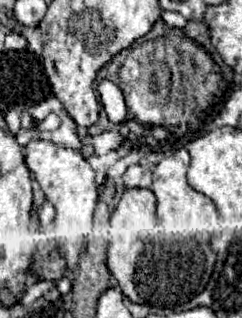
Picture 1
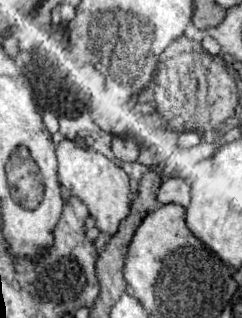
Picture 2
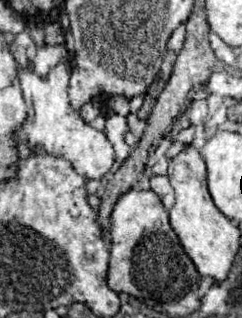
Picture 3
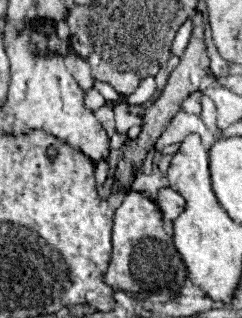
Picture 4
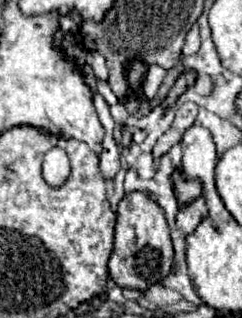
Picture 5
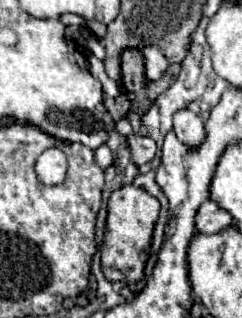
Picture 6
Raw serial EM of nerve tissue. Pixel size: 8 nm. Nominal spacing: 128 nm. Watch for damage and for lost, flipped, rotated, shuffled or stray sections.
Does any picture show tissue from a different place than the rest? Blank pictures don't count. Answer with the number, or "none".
none

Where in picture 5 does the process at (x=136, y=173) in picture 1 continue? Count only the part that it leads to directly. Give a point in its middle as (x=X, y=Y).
(x=189, y=216)

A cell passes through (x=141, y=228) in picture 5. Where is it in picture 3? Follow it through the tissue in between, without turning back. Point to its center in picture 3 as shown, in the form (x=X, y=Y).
(x=147, y=259)

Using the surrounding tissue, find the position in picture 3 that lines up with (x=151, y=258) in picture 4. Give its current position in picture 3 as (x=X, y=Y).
(x=150, y=259)

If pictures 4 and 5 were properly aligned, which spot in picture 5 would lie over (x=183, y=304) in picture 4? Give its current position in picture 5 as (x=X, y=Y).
(x=189, y=304)

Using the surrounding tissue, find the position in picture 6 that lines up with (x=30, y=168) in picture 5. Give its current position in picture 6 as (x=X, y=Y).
(x=26, y=159)

